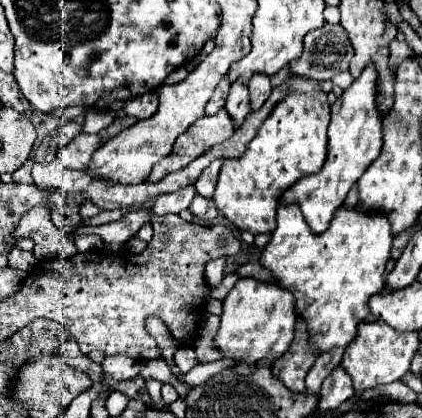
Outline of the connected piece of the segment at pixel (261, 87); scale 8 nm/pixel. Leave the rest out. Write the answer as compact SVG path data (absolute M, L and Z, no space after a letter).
M255 75L255 79L251 79L249 95L251 95L251 111L261 109L261 105L271 95L271 83L269 83L267 75Z

